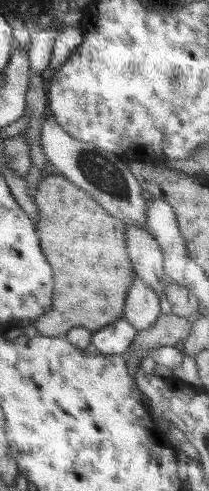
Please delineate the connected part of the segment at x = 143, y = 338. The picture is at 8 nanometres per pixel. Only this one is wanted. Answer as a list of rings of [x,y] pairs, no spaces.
[[[173,313],[161,314],[151,328],[137,332],[133,342],[124,353],[124,359],[126,360],[126,355],[129,353],[135,359],[141,359],[151,349],[163,346],[180,346],[181,342],[191,332],[192,320],[179,317]]]

